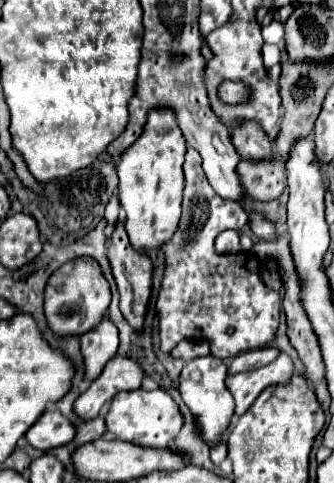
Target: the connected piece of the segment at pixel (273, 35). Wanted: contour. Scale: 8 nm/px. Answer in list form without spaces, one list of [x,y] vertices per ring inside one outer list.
[[[273,20],[269,26],[265,26],[263,28],[263,40],[267,44],[279,44],[283,40],[283,24]]]

